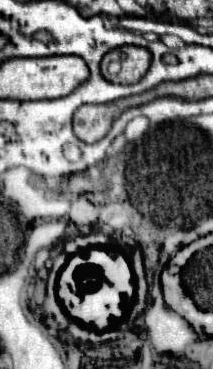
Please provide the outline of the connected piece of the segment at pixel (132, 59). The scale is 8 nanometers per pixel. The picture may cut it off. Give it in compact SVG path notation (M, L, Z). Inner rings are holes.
M125 45L125 47L119 47L119 49L105 53L105 57L101 61L101 75L111 83L129 85L129 83L137 83L147 73L149 63L151 63L151 55L147 49ZM113 59L121 61L121 71L117 75L111 75L107 71L107 67Z

